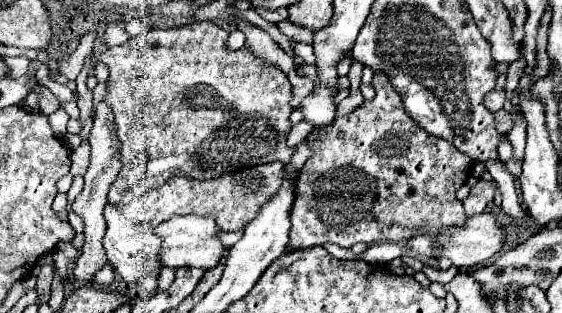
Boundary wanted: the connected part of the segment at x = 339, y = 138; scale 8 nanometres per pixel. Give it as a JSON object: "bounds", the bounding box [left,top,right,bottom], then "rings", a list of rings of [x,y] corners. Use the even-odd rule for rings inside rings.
{"bounds":[288,72,470,250],"rings":[[[374,72],[372,86],[376,90],[374,100],[364,100],[348,116],[336,118],[328,128],[318,128],[306,138],[312,158],[302,166],[294,180],[294,202],[290,210],[292,228],[288,238],[294,250],[316,244],[322,246],[324,242],[350,248],[356,242],[400,242],[420,234],[428,234],[432,238],[450,236],[450,228],[464,228],[468,220],[464,204],[456,200],[456,190],[470,176],[470,156],[414,124],[414,120],[406,116],[402,98],[390,84],[386,72]]]}

